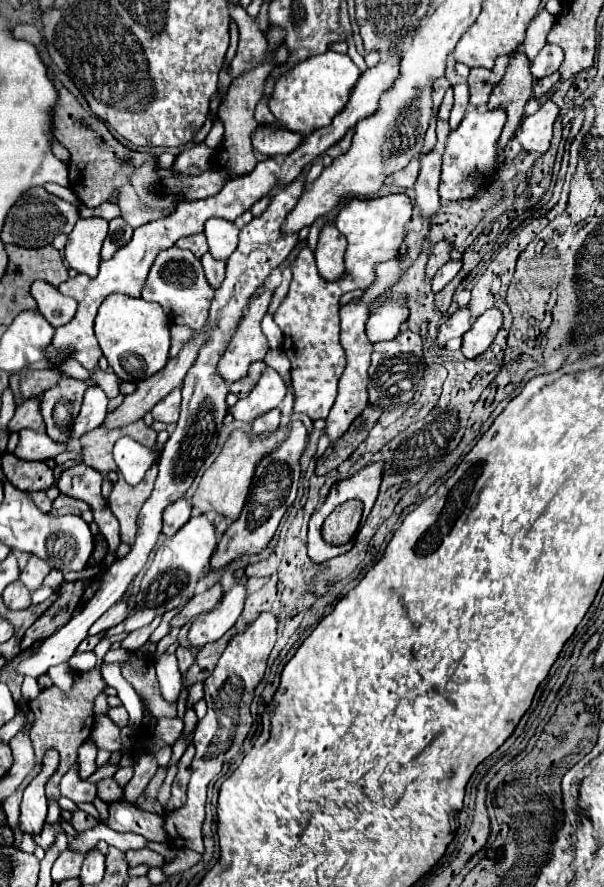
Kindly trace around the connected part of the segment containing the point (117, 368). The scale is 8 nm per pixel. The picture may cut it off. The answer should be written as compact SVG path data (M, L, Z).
M127 294L107 296L95 318L95 336L99 340L99 346L109 362L109 366L125 382L133 382L133 384L141 382L141 380L153 376L155 372L159 372L169 360L169 344L171 344L169 342L169 320L157 302L147 302L143 298L131 298Z

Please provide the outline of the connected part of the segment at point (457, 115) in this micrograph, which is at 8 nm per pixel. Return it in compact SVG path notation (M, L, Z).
M455 84L453 86L453 92L455 92L455 104L453 104L451 118L449 118L451 130L455 130L459 126L459 122L465 116L465 110L469 106L469 90L467 90L467 84Z

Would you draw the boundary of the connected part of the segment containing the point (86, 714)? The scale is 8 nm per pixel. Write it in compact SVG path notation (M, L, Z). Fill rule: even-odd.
M89 670L89 672L75 672L73 674L73 690L69 694L63 694L57 686L45 688L39 692L39 696L35 700L29 702L31 712L35 714L35 726L31 730L31 742L33 742L33 750L37 756L35 768L33 772L41 770L41 758L49 748L57 748L61 754L61 764L59 770L55 772L55 776L49 780L47 790L49 790L49 798L51 800L59 800L59 782L63 778L63 774L69 772L69 768L75 764L77 758L77 748L89 740L91 728L93 728L93 702L97 698L99 692L103 692L107 688L101 670Z

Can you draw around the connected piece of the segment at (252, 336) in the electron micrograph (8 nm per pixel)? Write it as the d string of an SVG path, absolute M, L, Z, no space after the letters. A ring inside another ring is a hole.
M265 290L261 296L251 300L251 306L247 306L247 314L243 314L243 322L239 322L239 330L235 330L227 350L223 352L223 358L219 360L219 376L233 384L235 380L247 376L247 368L255 360L263 360L269 344L265 334L261 332L261 320L267 314L269 302L271 302L269 290Z

